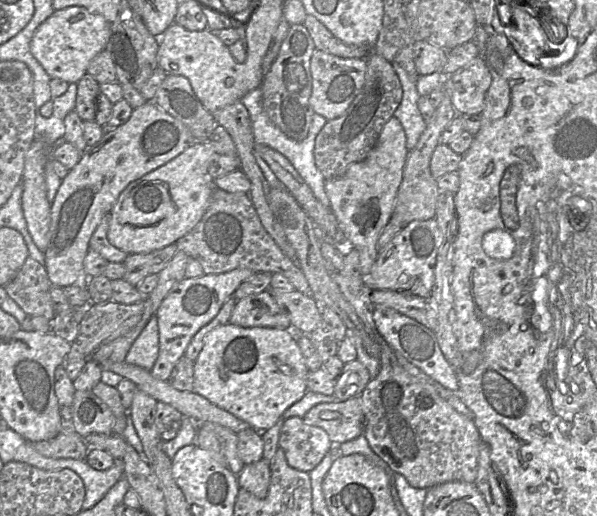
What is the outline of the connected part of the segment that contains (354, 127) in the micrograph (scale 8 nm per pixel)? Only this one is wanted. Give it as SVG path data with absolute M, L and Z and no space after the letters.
M371 52L365 59L365 81L361 90L341 116L326 122L315 139L315 164L325 180L342 176L352 163L360 162L367 157L375 146L385 123L393 116L402 100L402 86L392 64L375 52Z

